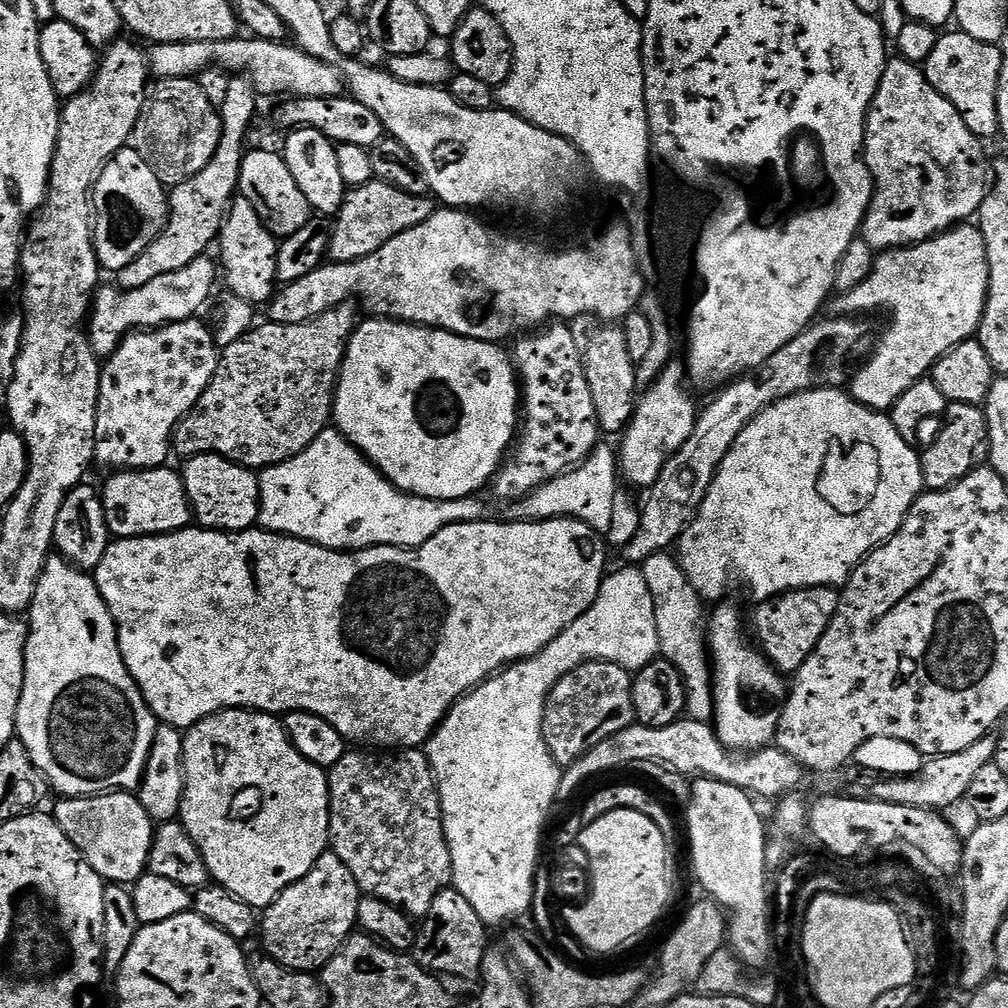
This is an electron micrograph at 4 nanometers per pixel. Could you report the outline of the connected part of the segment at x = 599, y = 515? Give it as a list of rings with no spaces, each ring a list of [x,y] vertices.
[[[597,443],[596,448],[571,471],[556,476],[541,488],[536,488],[528,496],[511,501],[511,519],[516,522],[535,522],[537,520],[577,520],[593,528],[595,532],[607,534],[616,516],[616,494],[618,492],[618,456],[615,449]]]

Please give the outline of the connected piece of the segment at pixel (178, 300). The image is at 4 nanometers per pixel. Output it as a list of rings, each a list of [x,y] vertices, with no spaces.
[[[202,255],[190,262],[190,266],[174,270],[174,274],[162,274],[162,278],[154,278],[154,282],[138,290],[126,292],[115,286],[101,287],[94,297],[90,313],[90,339],[96,355],[101,358],[111,356],[129,332],[193,319],[199,313],[196,311],[207,302],[216,280],[218,284],[218,264],[210,257]]]

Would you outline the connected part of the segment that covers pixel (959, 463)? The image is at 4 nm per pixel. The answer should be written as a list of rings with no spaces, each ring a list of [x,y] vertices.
[[[966,402],[949,403],[944,409],[942,423],[944,425],[941,426],[940,433],[929,442],[928,449],[920,452],[922,482],[925,489],[930,492],[946,490],[950,485],[966,478],[966,474],[981,467],[988,459],[990,430],[981,405]]]

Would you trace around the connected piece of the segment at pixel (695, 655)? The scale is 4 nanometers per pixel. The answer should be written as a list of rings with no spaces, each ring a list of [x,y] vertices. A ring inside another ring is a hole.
[[[668,554],[652,556],[642,565],[646,586],[650,586],[654,598],[660,656],[669,660],[682,678],[687,719],[709,722],[716,714],[716,699],[712,693],[712,666],[706,639],[706,604],[694,586],[690,586],[690,578],[680,569],[679,559],[670,557]]]

